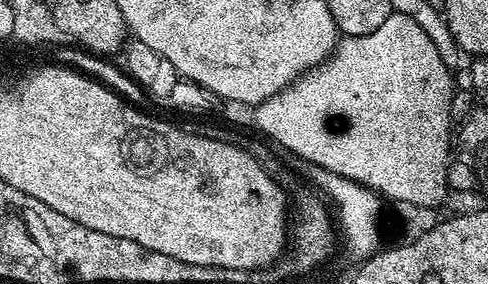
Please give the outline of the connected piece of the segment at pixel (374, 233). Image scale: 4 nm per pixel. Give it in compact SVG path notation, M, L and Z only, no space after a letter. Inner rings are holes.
M292 153L286 156L285 164L299 177L305 177L308 183L314 185L335 206L336 212L338 209L337 221L340 232L342 229L344 235L345 255L353 265L364 263L380 251L383 242L381 243L379 219L383 201L376 191L359 182L351 181L350 178L343 177L341 174L331 173L323 165L317 165L313 161L307 161Z

